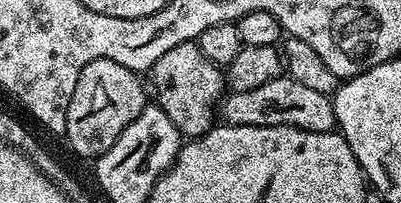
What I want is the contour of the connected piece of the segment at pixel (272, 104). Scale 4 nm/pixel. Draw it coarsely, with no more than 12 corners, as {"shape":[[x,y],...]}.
{"shape":[[289,77],[230,91],[232,127],[333,131],[333,98]]}

